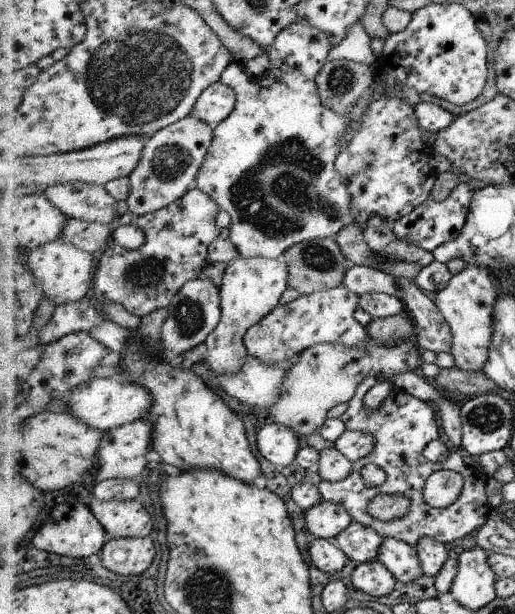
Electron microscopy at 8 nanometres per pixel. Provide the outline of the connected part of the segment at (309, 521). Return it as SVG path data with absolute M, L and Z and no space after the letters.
M320 500L314 507L304 511L308 531L315 538L333 540L352 523L352 516L342 504Z

